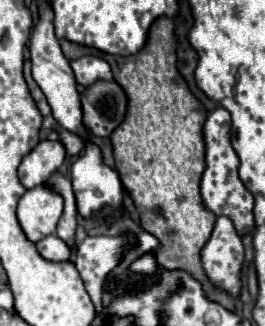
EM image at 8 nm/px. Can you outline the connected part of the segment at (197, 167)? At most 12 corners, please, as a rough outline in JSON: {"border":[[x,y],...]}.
{"border":[[173,20],[129,58],[61,42],[107,58],[127,92],[111,134],[119,178],[157,260],[211,300],[201,248],[207,110],[177,72]]}

